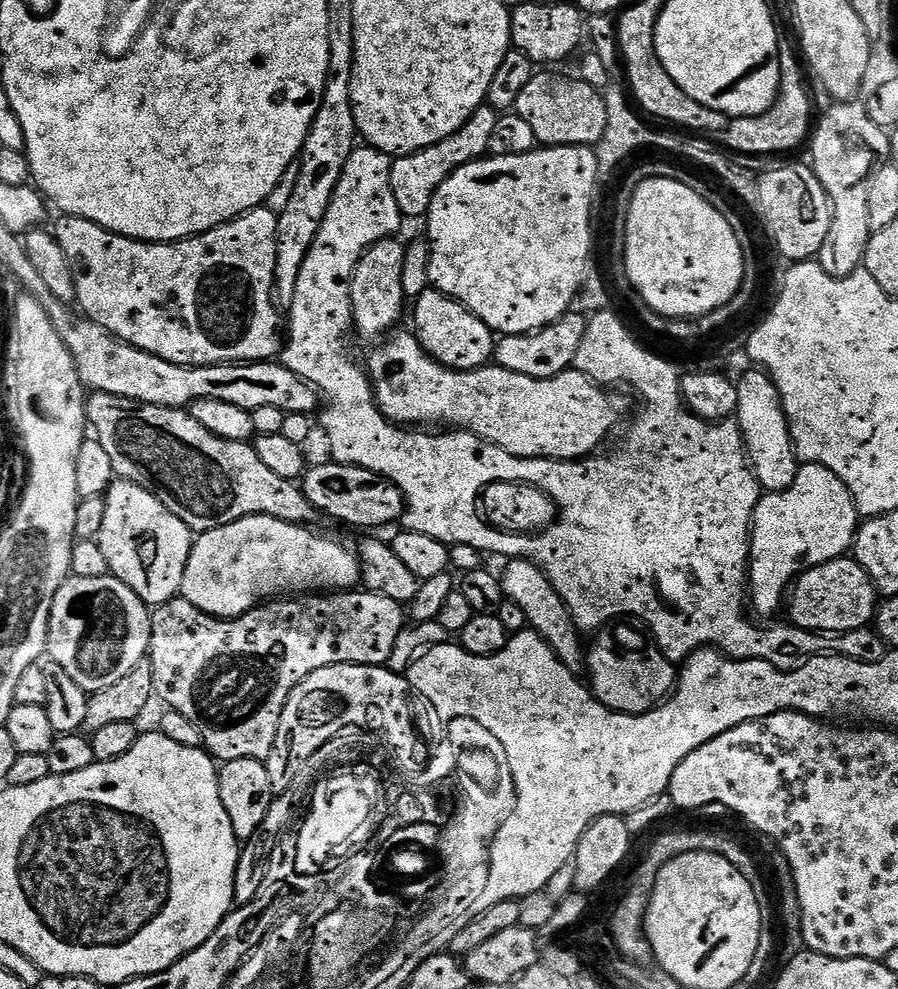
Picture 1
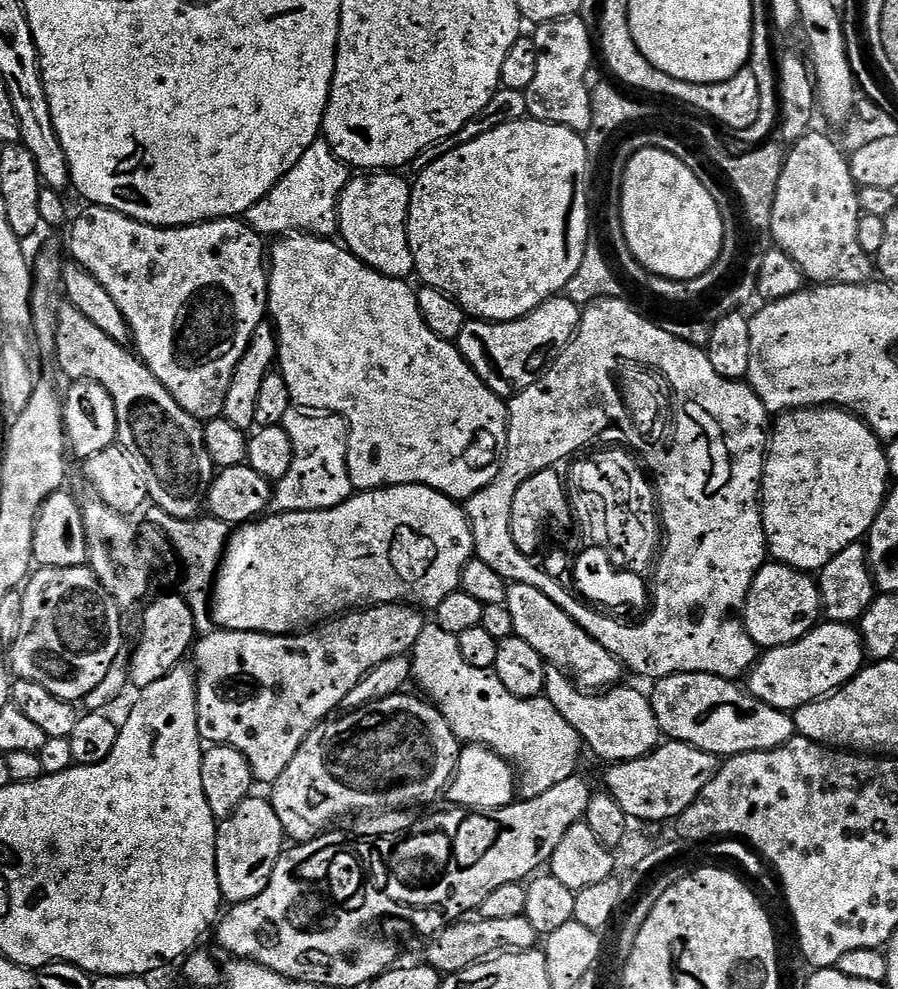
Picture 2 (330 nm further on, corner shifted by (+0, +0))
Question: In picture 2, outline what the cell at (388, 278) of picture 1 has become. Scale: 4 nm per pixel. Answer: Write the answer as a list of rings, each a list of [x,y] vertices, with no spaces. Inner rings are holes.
[[[376,170],[371,174],[356,174],[349,179],[341,192],[339,200],[339,235],[348,251],[354,253],[362,263],[396,280],[411,277],[416,271],[414,254],[410,250],[408,241],[408,211],[412,189],[409,181],[404,181],[400,174],[392,170]]]

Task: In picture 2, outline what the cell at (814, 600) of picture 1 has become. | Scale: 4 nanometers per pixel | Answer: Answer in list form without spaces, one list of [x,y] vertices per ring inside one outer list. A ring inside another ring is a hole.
[[[766,562],[758,570],[748,596],[744,599],[742,619],[744,629],[756,643],[757,649],[786,646],[821,623],[819,583],[809,573],[800,572],[788,564]]]

